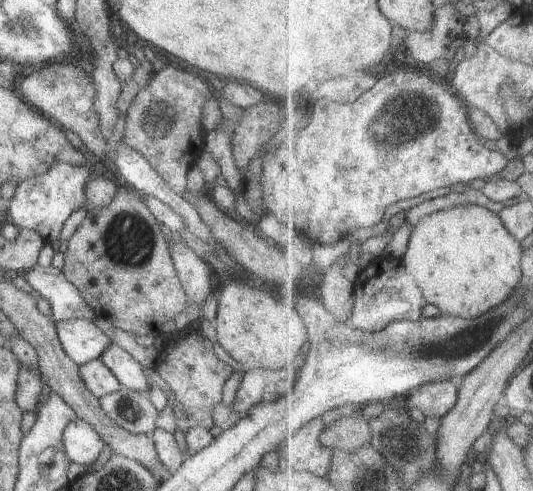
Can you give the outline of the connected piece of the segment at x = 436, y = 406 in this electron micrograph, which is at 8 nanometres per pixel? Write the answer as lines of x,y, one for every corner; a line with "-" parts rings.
437,381
416,388
408,398
409,409
419,408
425,416
443,419
460,401
460,382

